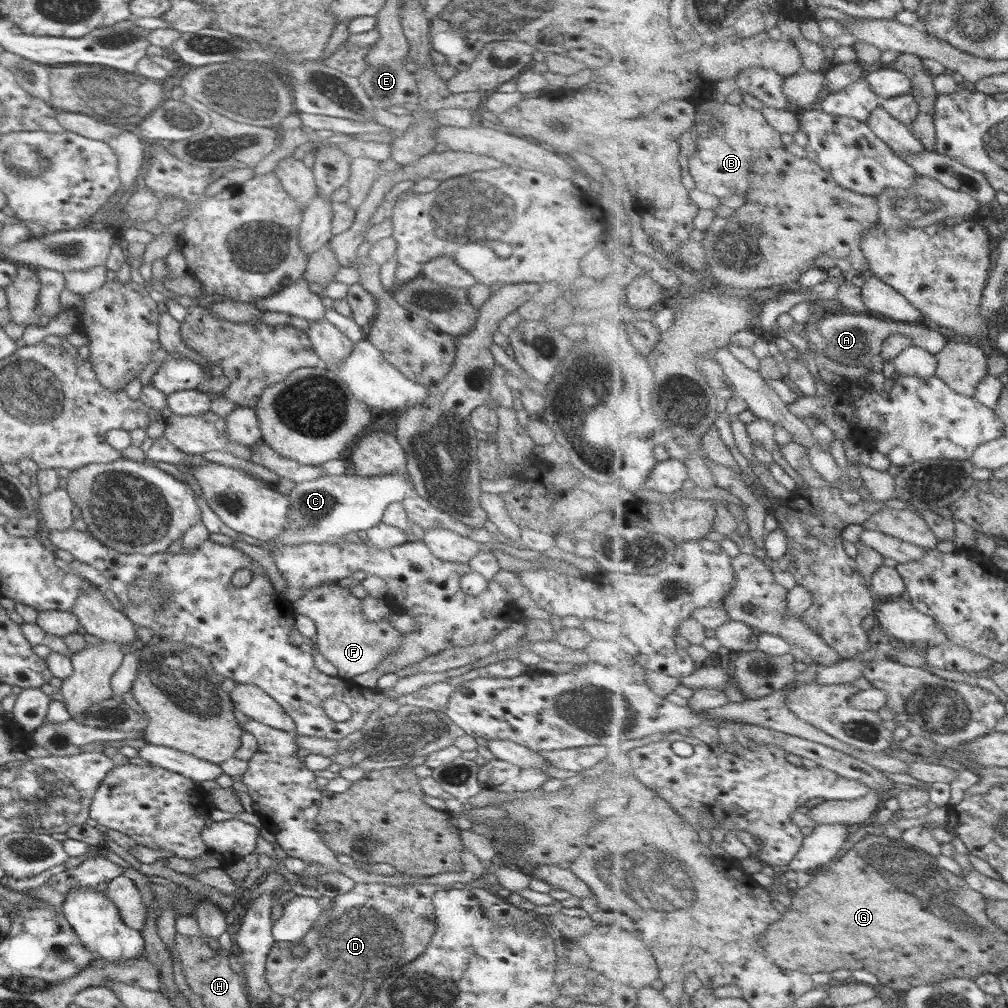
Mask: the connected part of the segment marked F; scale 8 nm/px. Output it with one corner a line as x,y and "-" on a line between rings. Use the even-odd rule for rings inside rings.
344,583
321,585
309,589
290,605
295,614
306,616
315,625
316,635
313,643
317,646
319,654
335,667
338,678
349,680
373,670
387,657
387,654
396,652
400,647
400,633
390,625
388,616
375,622
368,621
362,613
361,600
353,597

